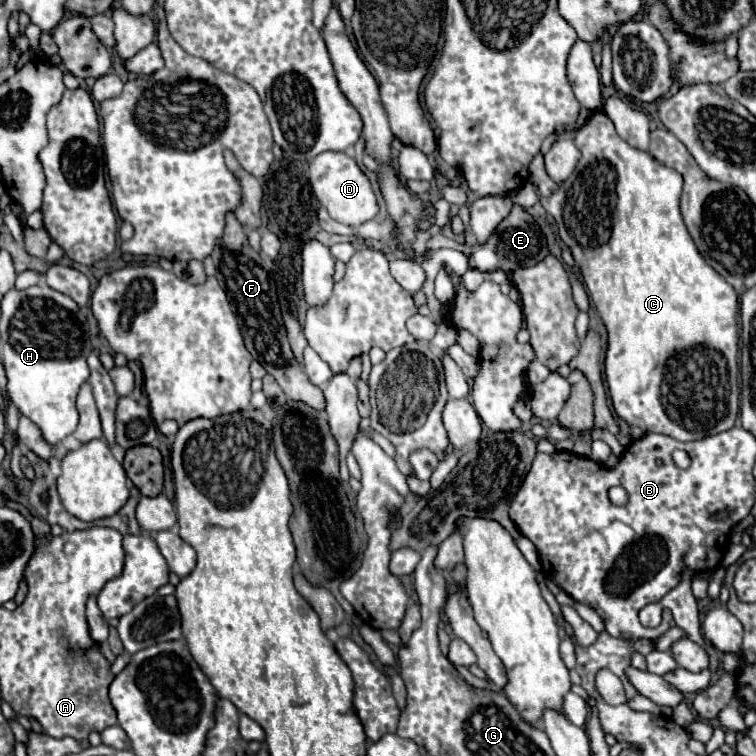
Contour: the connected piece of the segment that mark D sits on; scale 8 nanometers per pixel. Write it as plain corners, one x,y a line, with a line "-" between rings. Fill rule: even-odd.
322,152
310,162
308,178
312,184
312,190
320,204
328,210
328,214
352,228
358,228
360,224
372,220
378,214
378,200
372,190
370,178
364,174
364,170
356,164
356,160
344,152

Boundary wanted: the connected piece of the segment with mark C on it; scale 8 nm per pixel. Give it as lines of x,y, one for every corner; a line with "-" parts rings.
594,110
588,122
574,132
574,144
582,152
582,158
576,164
574,174
562,182
562,186
548,198
540,198
542,206
548,214
554,216
558,234
562,242
570,248
574,260
582,268
582,282
586,286
586,292
590,300
594,302
606,330
608,330
608,352
606,352
606,382
610,388
612,404
616,414
626,420
630,426
640,426
644,432
660,432
668,434
680,442
700,440
724,430
730,430
738,416
738,402
740,402
740,390
738,390
738,294
734,288
712,268
706,264
706,260
700,256
696,244
692,244
692,236
688,236
688,228
684,228
684,220
680,216
680,192
684,178
672,170
664,168
652,154
632,148
626,140
622,140
612,124
612,120
602,112

